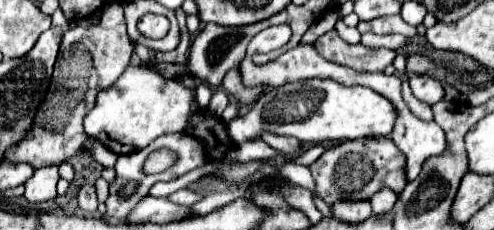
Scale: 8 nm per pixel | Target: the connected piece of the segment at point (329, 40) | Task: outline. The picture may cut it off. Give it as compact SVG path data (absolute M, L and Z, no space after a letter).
M331 30L319 36L315 42L315 48L317 52L321 52L325 60L333 60L357 72L381 72L393 62L393 50L389 48L375 50L375 48L365 48L361 44L351 46L341 39L337 30Z

